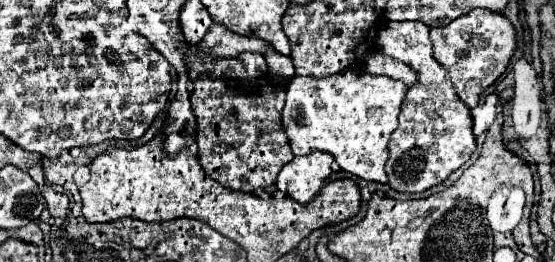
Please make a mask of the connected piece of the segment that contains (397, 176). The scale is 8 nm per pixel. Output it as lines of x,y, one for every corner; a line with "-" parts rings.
387,22
377,36
383,54
393,56
419,74
419,82
407,92
401,106
399,128
391,136
387,176
389,186
397,192
425,192
449,178
475,152
473,120
469,108
455,96
443,68
431,56
429,28
423,22

